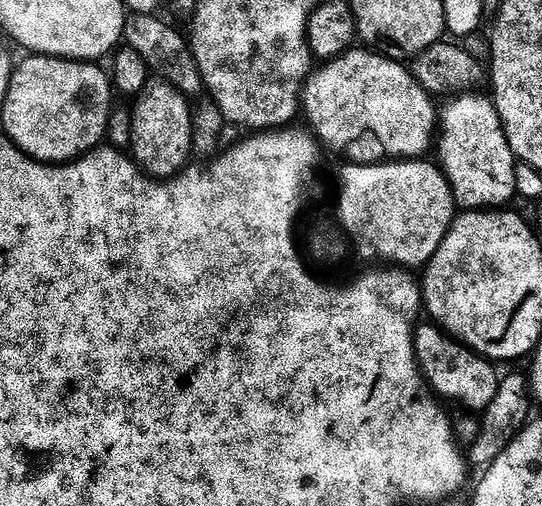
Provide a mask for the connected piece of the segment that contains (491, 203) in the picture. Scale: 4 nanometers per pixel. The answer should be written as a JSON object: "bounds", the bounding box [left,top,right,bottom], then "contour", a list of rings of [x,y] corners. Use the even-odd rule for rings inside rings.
{"bounds":[434,94,516,210],"contour":[[[456,94],[438,112],[438,139],[434,152],[440,155],[438,167],[452,187],[453,201],[464,210],[500,210],[516,196],[516,156],[506,142],[498,110],[484,96]]]}

